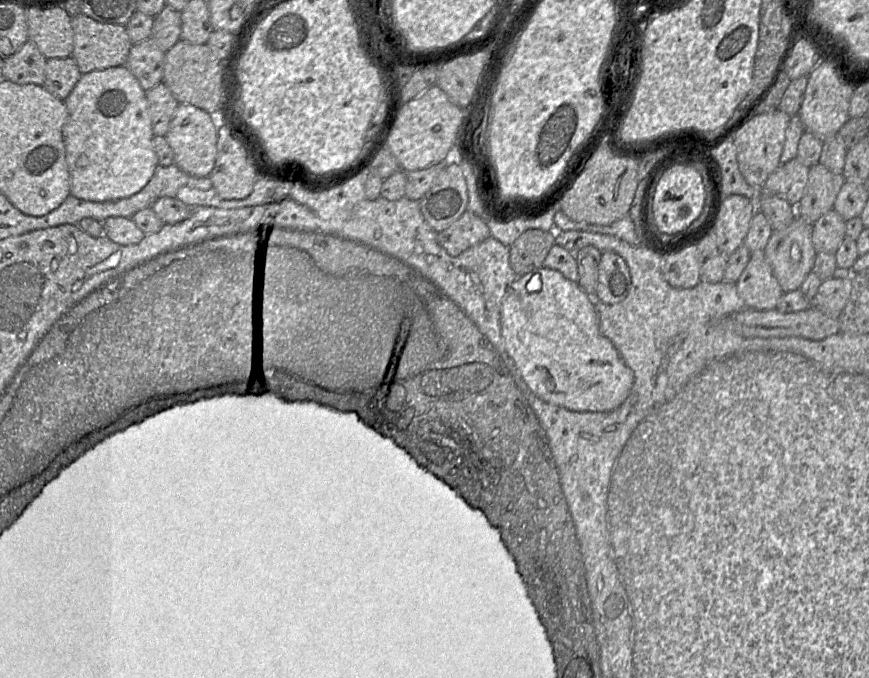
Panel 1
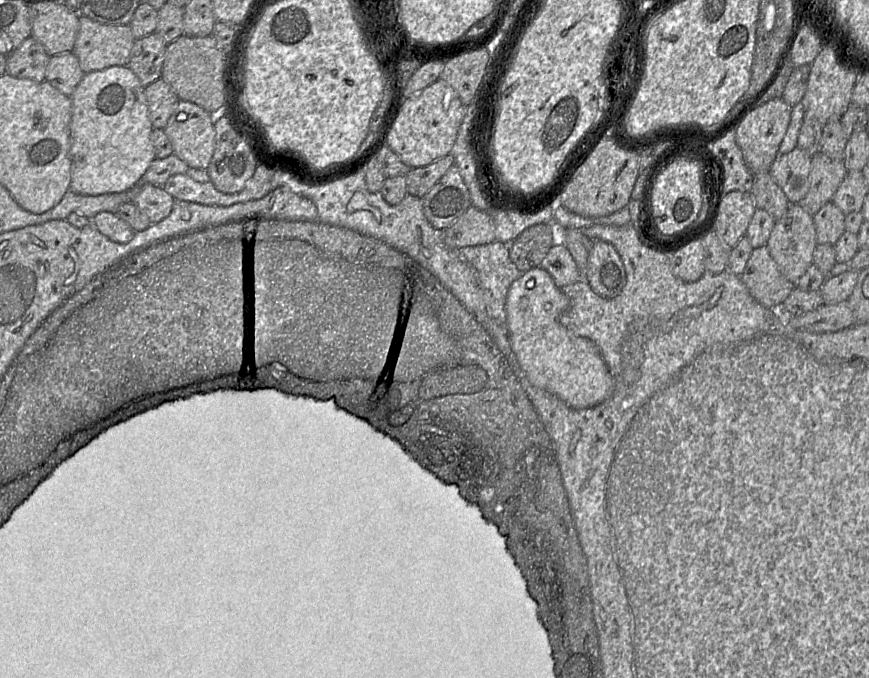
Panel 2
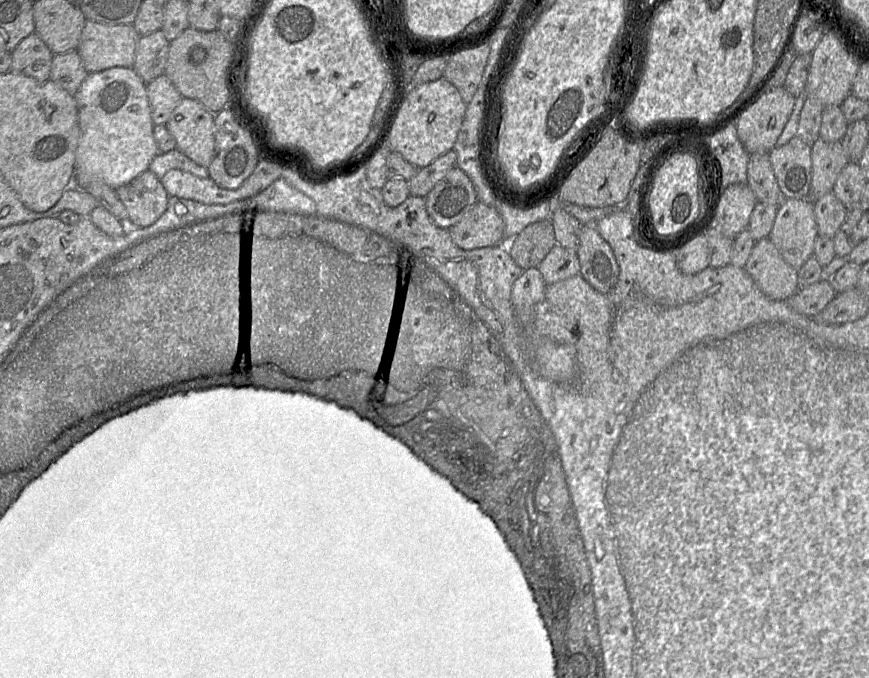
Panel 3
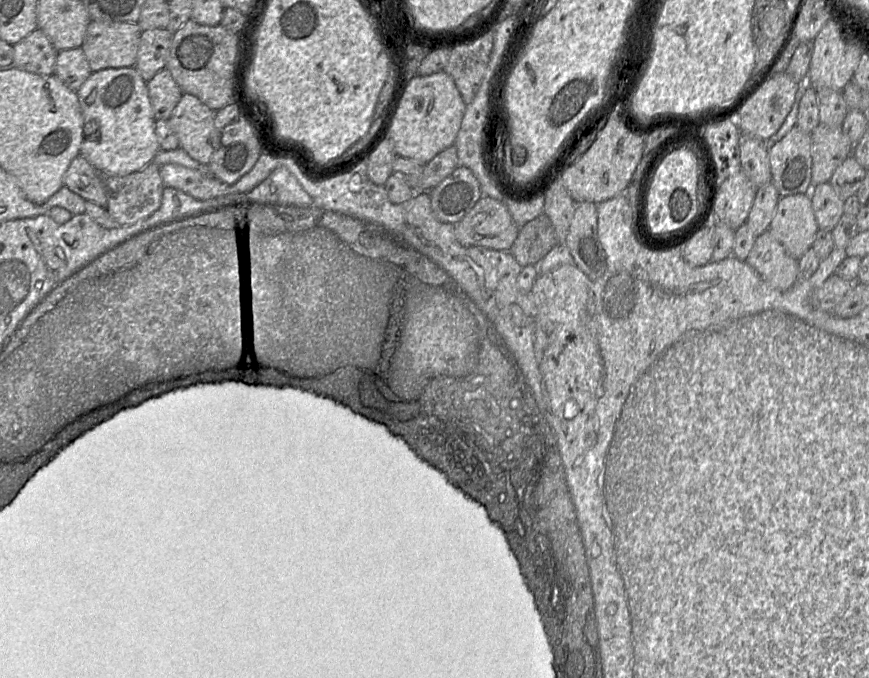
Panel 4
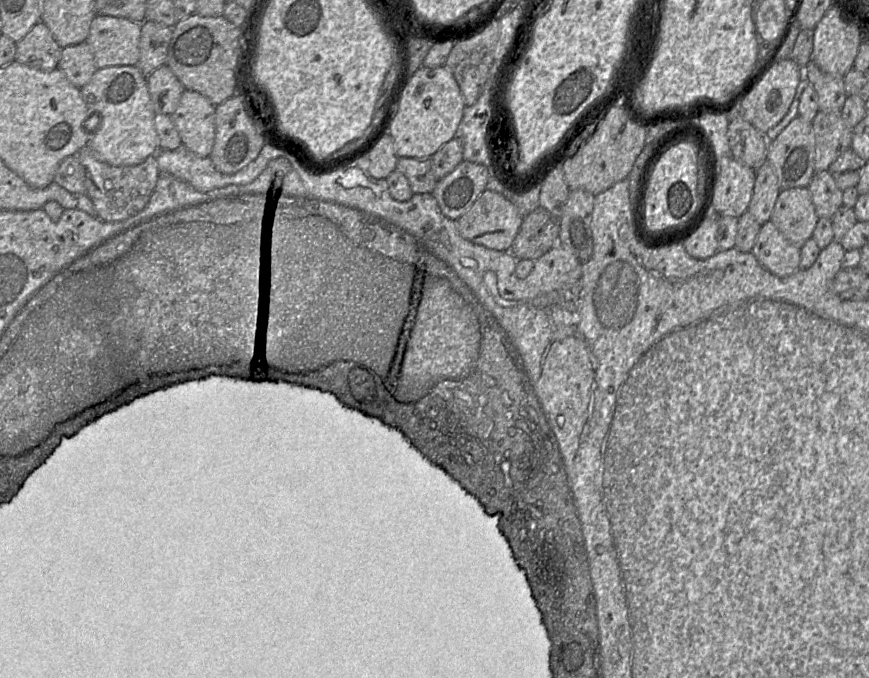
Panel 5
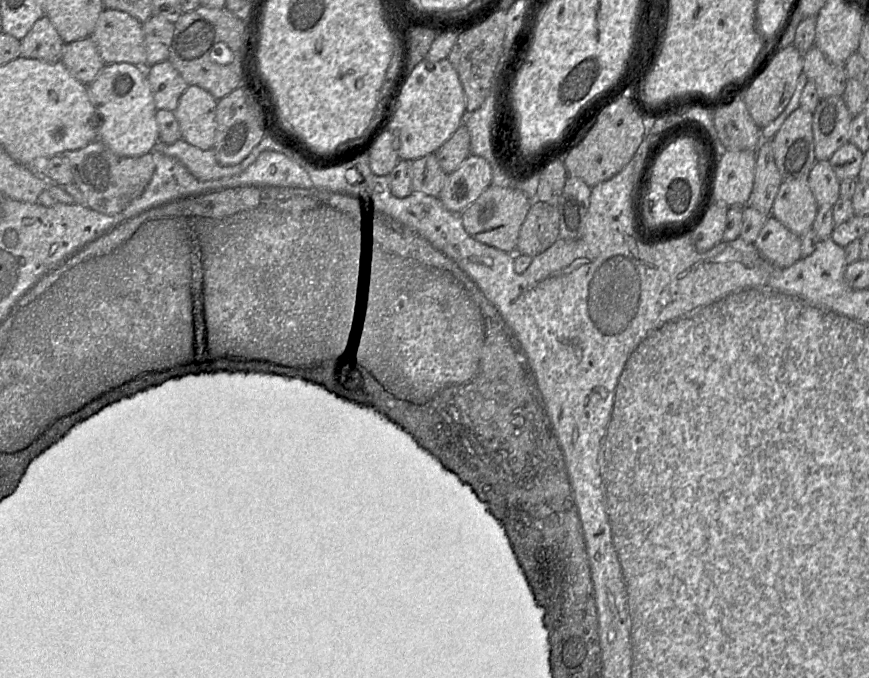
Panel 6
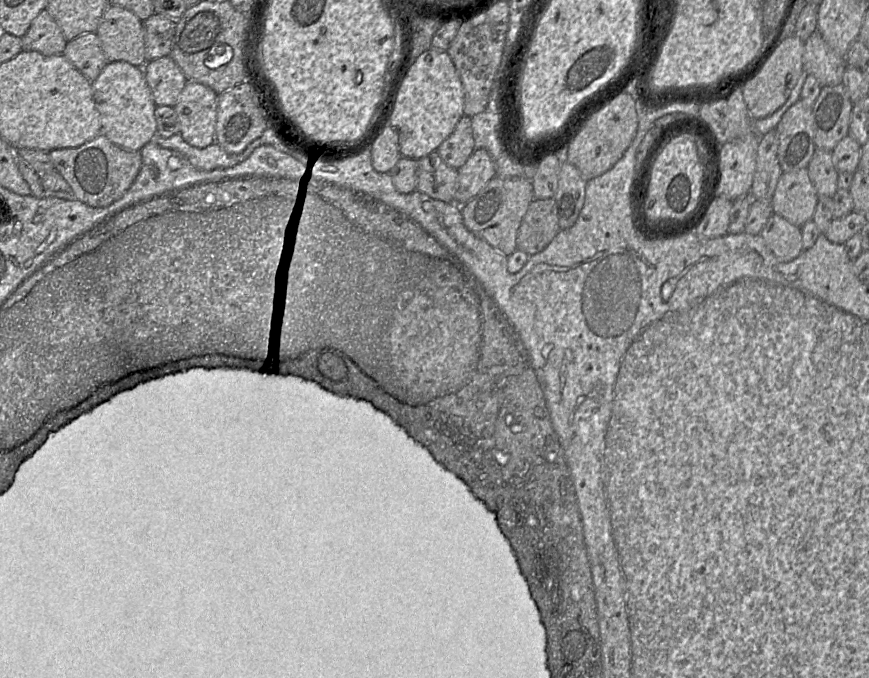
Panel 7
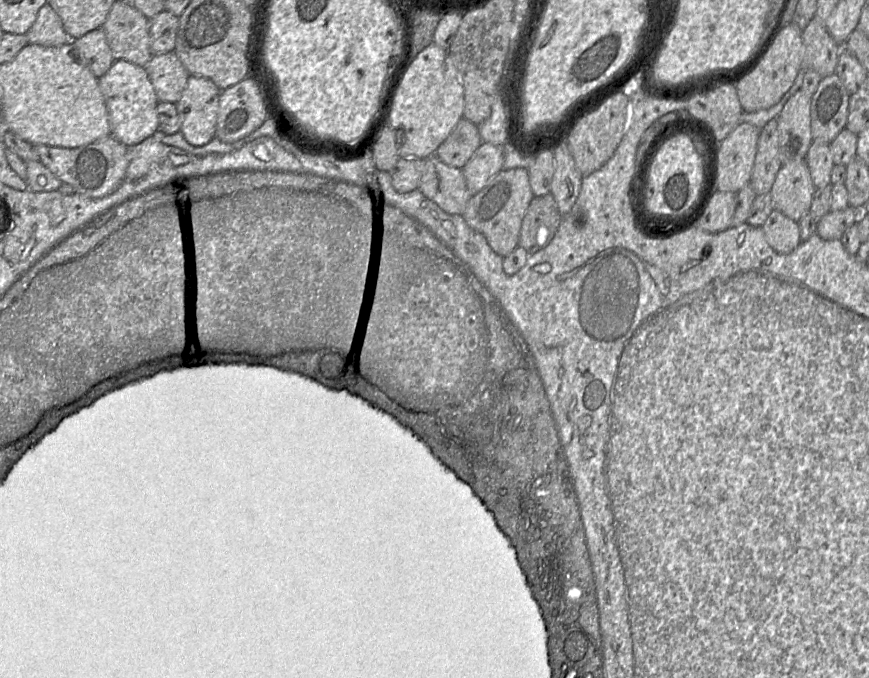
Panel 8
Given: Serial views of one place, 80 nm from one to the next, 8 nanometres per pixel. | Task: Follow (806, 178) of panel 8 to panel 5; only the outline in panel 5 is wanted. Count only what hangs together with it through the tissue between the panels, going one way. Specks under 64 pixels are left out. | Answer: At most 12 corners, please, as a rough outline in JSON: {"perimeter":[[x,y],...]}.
{"perimeter":[[808,187],[782,189],[771,221],[801,248],[818,215]]}

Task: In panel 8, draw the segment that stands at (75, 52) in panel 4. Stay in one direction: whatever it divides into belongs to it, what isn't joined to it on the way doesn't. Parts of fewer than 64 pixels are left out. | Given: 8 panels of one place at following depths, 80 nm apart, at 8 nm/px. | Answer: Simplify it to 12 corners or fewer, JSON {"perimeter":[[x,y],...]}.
{"perimeter":[[102,28],[71,41],[96,78],[115,61]]}

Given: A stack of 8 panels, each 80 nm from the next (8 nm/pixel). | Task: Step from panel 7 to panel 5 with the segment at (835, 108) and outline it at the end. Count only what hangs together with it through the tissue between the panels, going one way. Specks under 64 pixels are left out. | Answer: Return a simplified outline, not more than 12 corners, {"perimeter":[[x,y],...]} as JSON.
{"perimeter":[[819,110],[812,121],[815,173],[851,148],[841,111]]}

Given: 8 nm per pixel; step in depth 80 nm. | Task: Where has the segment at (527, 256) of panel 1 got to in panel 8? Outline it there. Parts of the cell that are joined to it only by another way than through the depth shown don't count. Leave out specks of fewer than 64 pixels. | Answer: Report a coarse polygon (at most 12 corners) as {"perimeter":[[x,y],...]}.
{"perimeter":[[551,193],[534,196],[518,246],[533,254],[554,237],[562,216]]}

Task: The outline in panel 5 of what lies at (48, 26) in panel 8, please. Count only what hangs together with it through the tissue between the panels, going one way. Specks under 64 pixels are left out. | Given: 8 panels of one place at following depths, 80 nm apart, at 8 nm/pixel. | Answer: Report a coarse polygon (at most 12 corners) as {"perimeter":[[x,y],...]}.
{"perimeter":[[39,21],[16,42],[15,61],[58,67],[62,48]]}

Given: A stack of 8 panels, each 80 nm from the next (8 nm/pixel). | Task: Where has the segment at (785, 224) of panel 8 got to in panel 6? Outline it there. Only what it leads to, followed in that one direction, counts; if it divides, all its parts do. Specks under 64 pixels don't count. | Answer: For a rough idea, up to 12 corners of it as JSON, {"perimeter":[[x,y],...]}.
{"perimeter":[[772,215],[754,245],[778,267],[802,258],[802,238]]}

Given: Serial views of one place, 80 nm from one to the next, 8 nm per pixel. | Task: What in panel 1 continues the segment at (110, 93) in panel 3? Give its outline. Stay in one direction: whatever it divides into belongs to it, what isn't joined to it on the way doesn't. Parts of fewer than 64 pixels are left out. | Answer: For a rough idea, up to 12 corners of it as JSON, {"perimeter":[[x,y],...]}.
{"perimeter":[[126,66],[64,100],[69,192],[141,191],[158,165],[145,91]]}

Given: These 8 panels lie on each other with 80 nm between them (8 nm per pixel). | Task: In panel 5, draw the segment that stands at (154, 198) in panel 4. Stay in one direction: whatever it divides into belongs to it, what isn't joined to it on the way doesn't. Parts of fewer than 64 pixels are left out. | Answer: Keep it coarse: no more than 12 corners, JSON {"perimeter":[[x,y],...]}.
{"perimeter":[[88,147],[76,157],[99,219],[146,207],[160,174],[155,156],[111,166]]}

